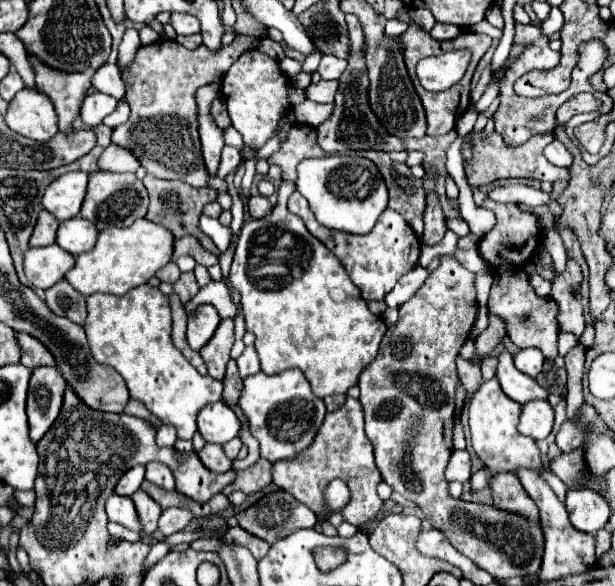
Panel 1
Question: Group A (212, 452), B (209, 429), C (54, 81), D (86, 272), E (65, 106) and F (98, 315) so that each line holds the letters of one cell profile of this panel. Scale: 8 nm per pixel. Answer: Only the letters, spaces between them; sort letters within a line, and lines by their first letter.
A
B
C E
D
F

